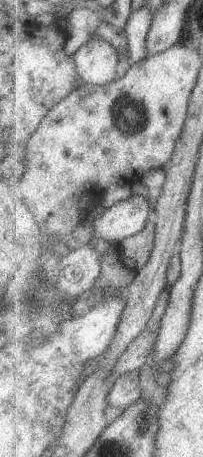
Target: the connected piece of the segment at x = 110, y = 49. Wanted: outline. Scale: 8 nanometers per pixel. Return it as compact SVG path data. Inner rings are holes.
M96 35L76 55L79 74L85 83L106 85L121 75L122 58L116 47Z

